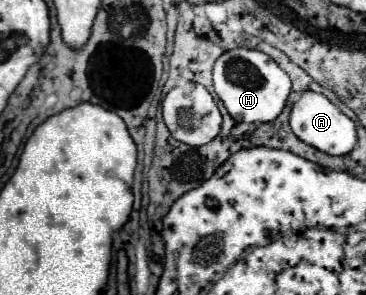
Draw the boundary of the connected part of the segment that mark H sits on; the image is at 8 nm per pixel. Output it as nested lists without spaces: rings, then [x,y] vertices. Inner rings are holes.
[[[236,47],[222,53],[214,63],[214,91],[236,121],[268,123],[274,121],[290,95],[288,75],[262,51]]]

